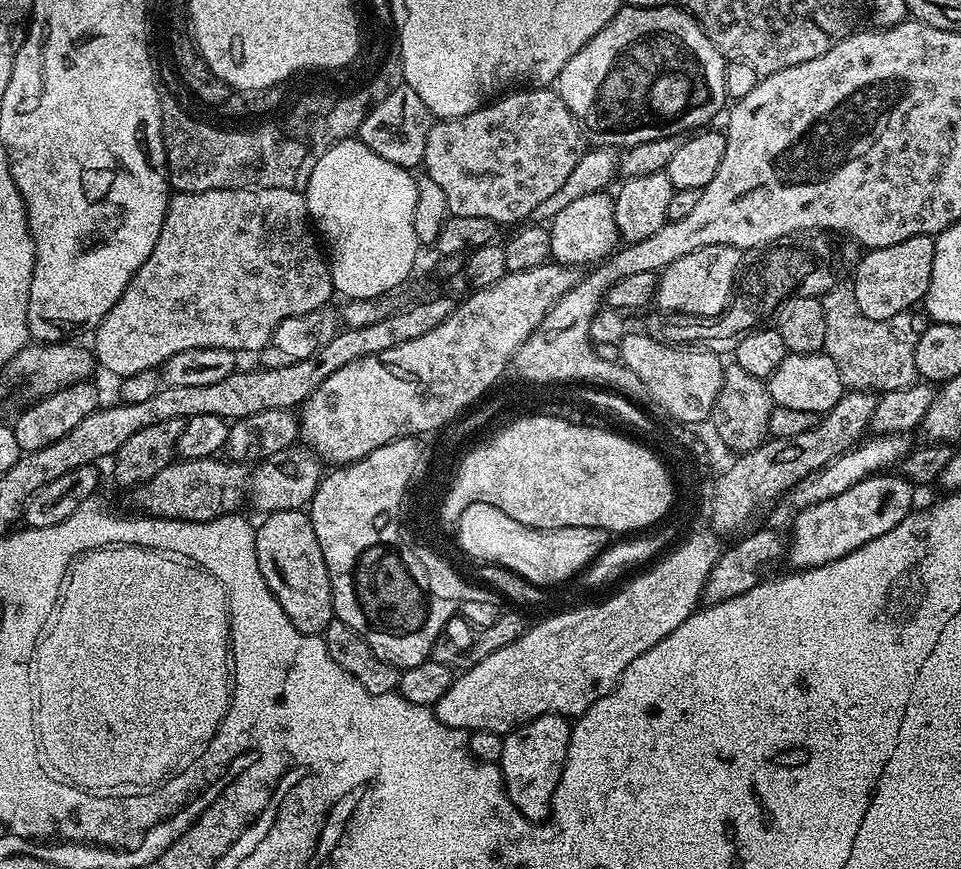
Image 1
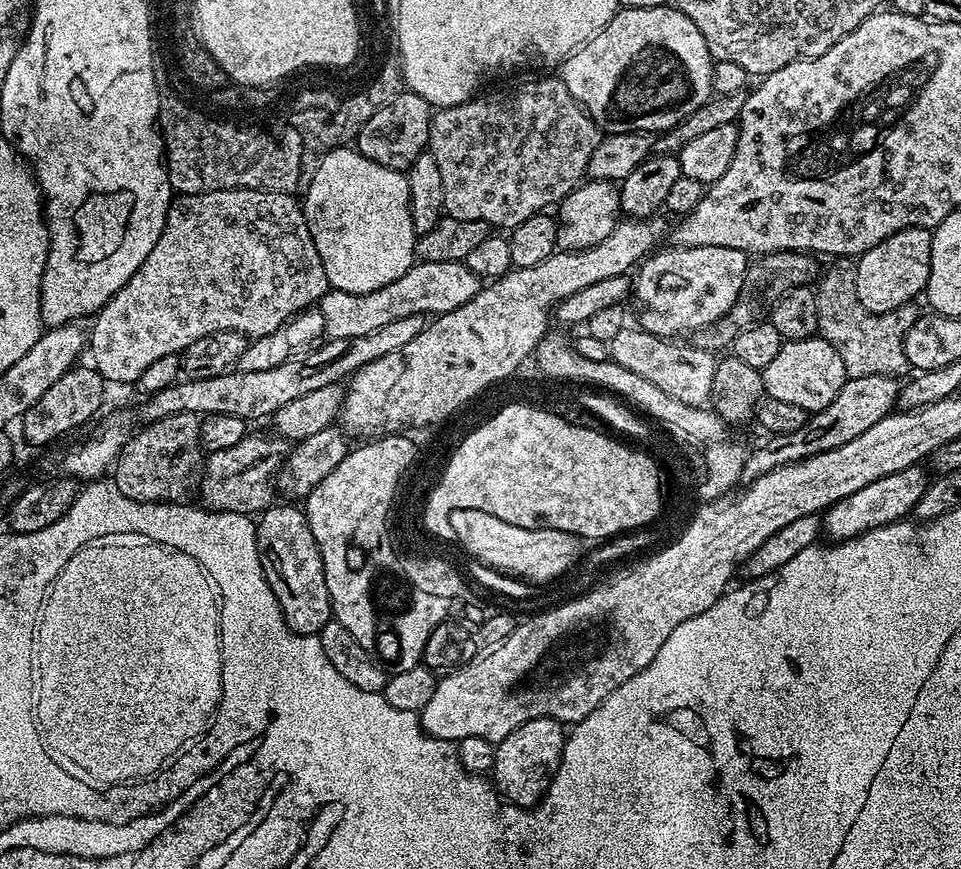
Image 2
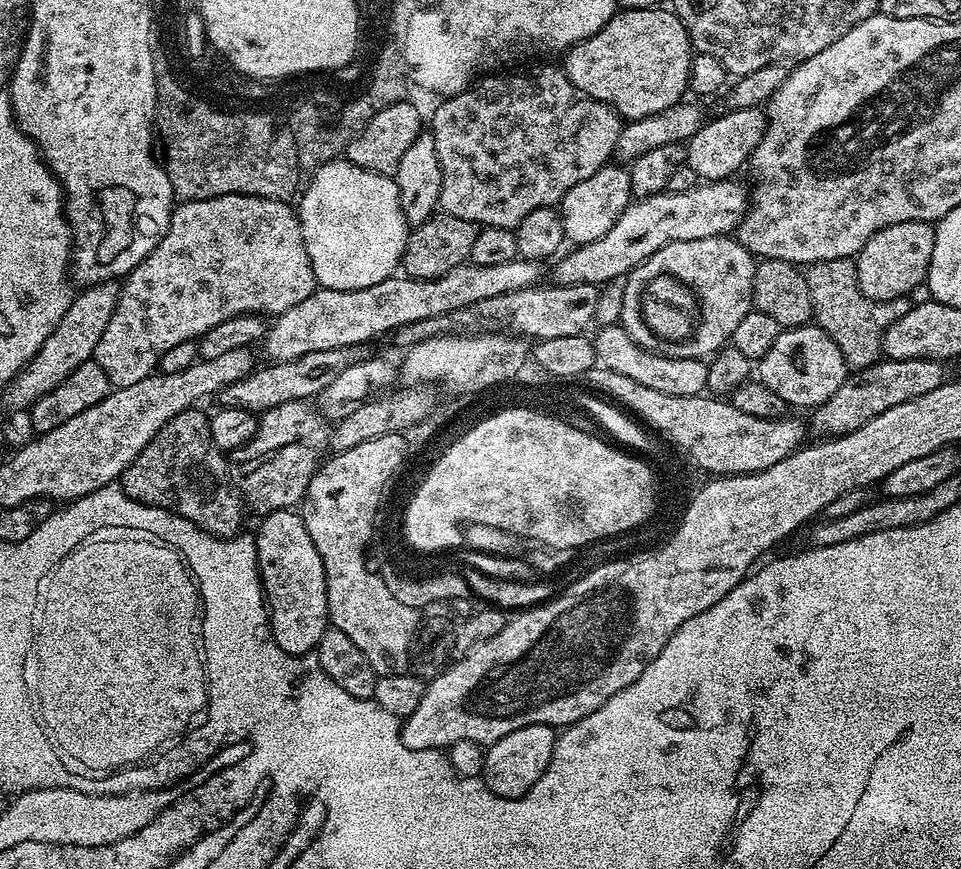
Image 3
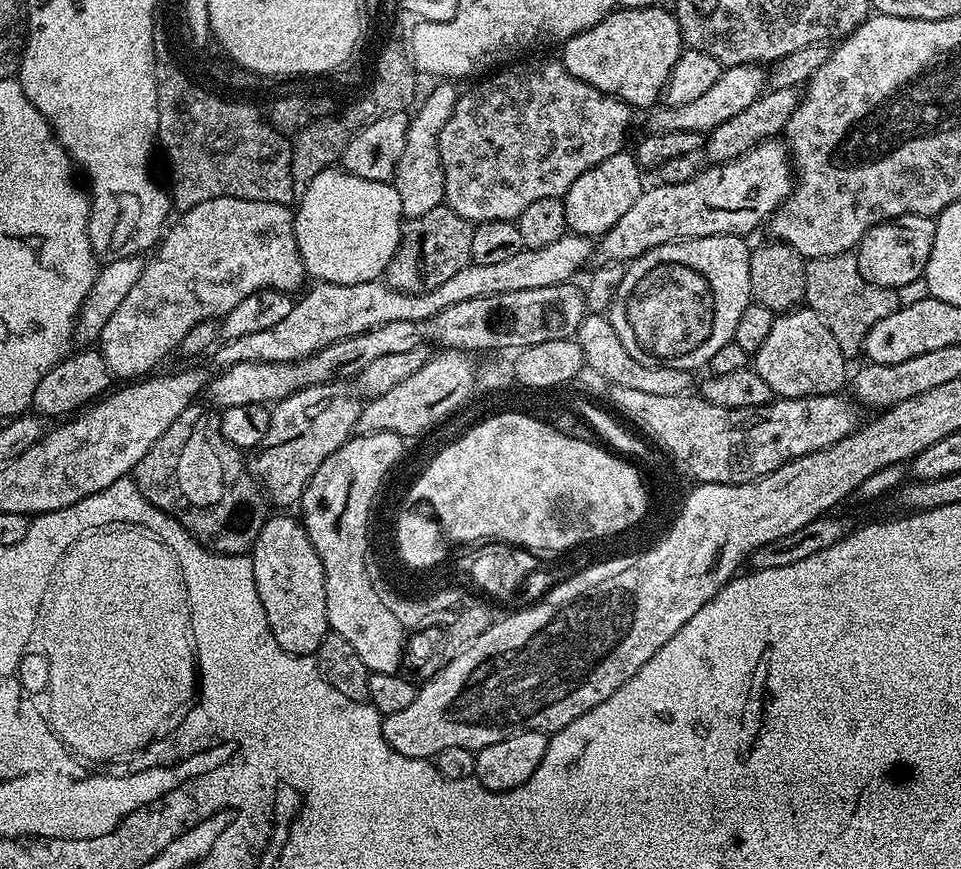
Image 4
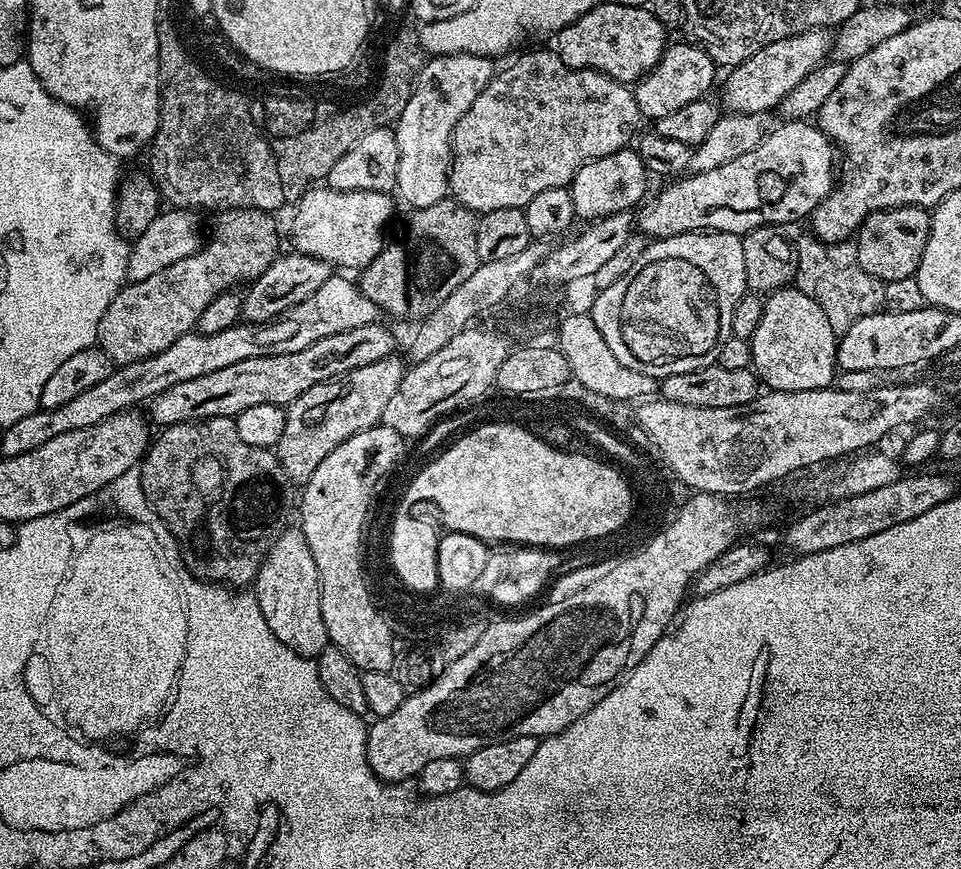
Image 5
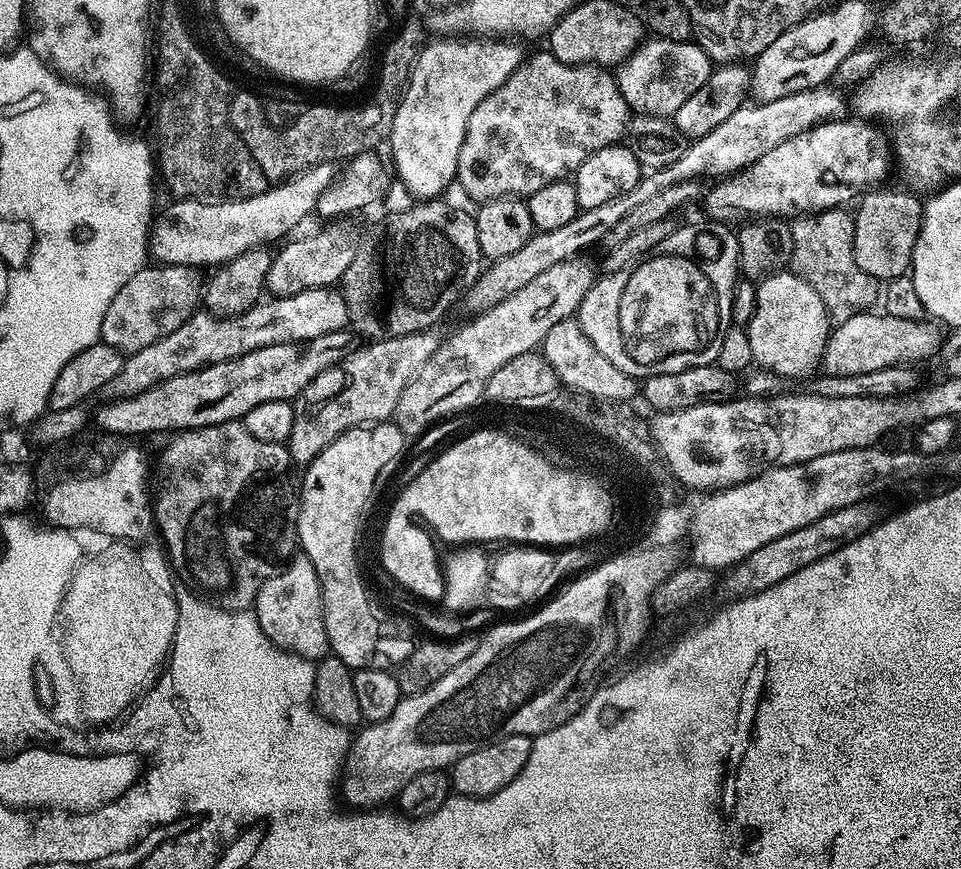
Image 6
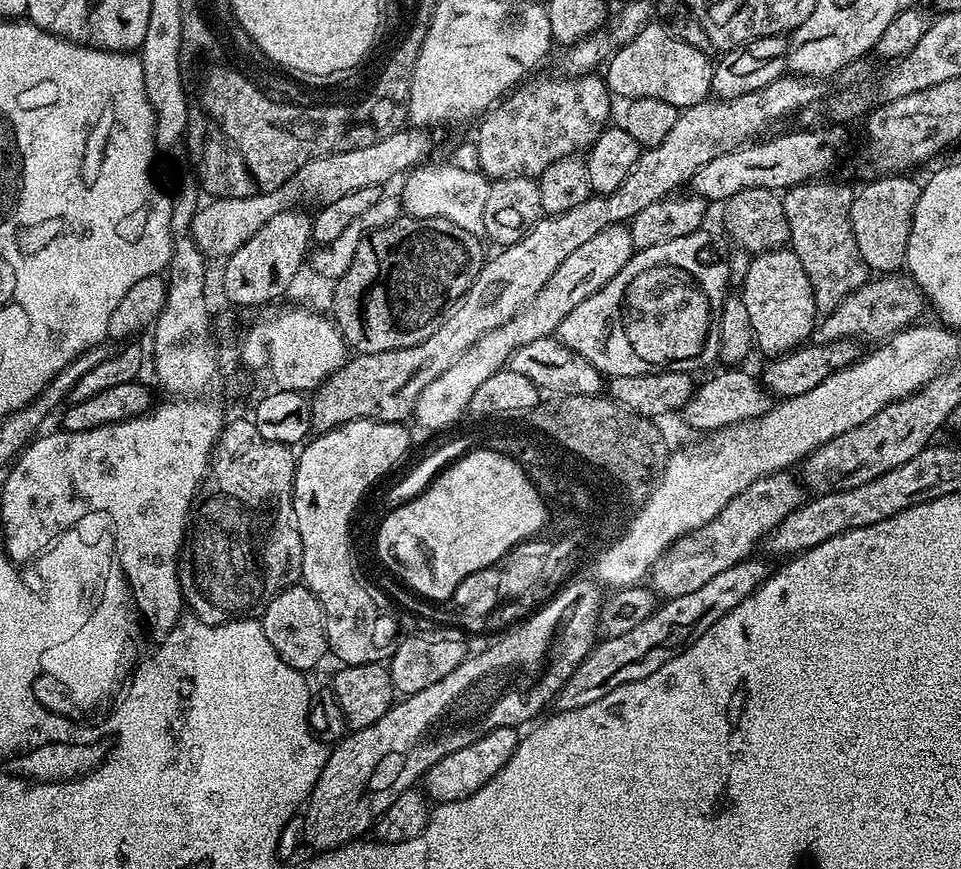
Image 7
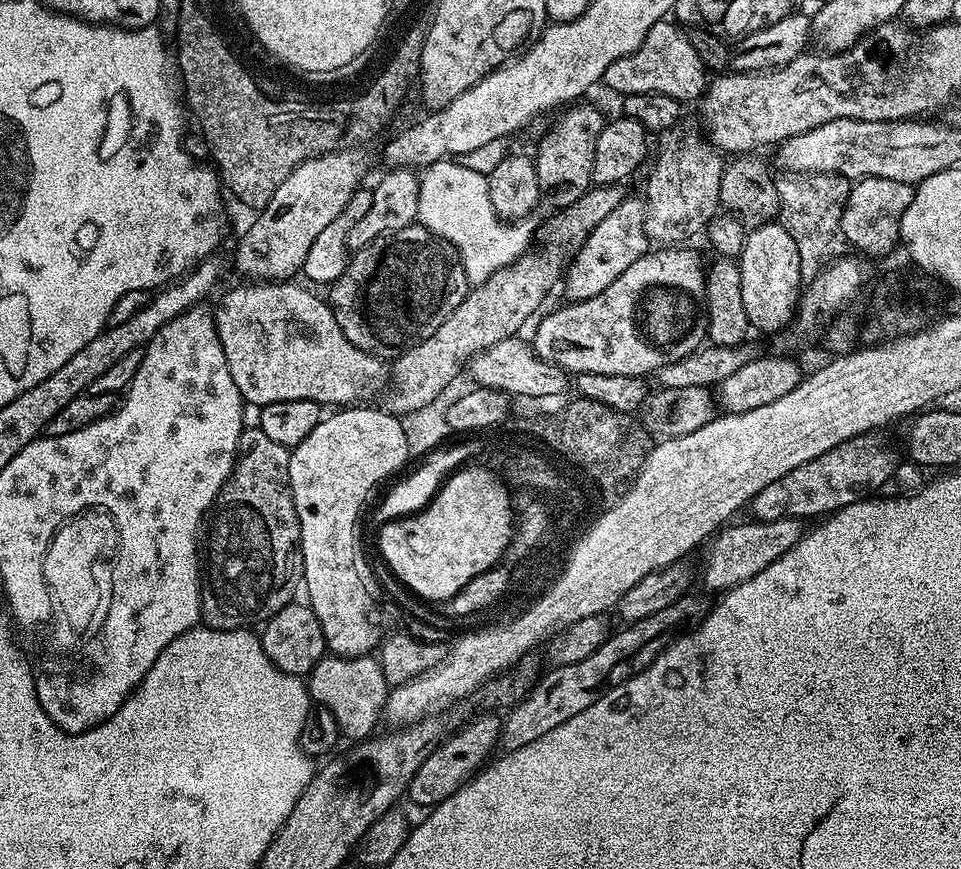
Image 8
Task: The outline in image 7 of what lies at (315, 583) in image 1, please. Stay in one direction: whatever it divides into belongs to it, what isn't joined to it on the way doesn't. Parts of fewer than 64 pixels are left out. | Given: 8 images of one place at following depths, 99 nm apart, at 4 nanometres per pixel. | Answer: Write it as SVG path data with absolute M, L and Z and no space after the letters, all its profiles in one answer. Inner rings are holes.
M297 582L290 588L283 588L269 602L262 617L266 630L266 638L270 638L270 646L286 662L286 666L297 668L307 673L323 656L329 655L328 639L324 633L324 615L318 598L303 583Z

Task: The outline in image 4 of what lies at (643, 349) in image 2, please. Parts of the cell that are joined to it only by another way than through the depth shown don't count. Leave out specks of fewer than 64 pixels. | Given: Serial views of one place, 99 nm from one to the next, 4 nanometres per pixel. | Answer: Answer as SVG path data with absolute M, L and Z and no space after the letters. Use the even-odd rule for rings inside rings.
M585 315L580 329L574 339L581 344L582 354L585 355L585 365L591 367L604 380L609 380L616 388L643 390L646 394L685 395L692 384L693 373L687 368L671 368L665 364L643 364L638 358L630 358L622 346L618 334L614 334L614 326L608 324L607 315Z

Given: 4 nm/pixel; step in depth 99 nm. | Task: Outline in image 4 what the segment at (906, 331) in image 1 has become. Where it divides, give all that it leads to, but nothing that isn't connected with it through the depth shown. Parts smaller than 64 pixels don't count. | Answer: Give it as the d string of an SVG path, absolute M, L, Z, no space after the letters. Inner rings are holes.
M843 252L833 256L823 256L805 263L806 290L804 304L812 308L826 322L830 334L834 334L834 342L838 342L838 350L846 358L860 356L864 347L866 334L874 326L874 322L882 322L882 318L890 318L900 307L897 289L874 286L862 278L858 270L858 262L852 252Z

